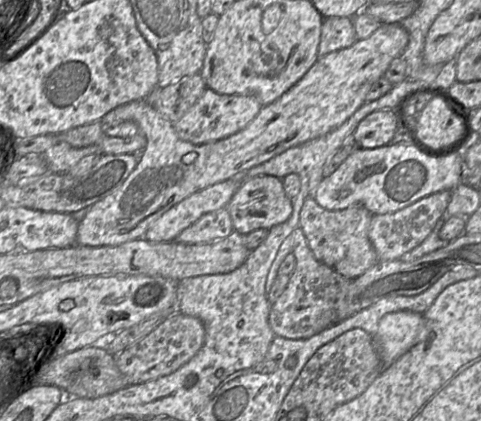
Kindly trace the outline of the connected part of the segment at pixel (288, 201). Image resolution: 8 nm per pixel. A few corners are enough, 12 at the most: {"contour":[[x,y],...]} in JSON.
{"contour":[[275,176],[244,179],[227,205],[247,235],[285,222],[293,199]]}

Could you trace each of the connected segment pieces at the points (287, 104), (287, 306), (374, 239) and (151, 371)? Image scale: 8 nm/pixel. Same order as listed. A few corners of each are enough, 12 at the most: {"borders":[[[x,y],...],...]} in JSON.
{"borders":[[[400,23],[321,56],[242,130],[194,145],[145,99],[136,168],[80,217],[118,246],[191,194],[327,134],[409,41]],[[300,227],[296,266],[271,304],[273,332],[307,339],[334,322],[352,280],[316,259]],[[451,192],[373,215],[368,237],[379,261],[421,244]],[[175,312],[113,355],[126,386],[169,375],[203,346],[196,317]]]}

